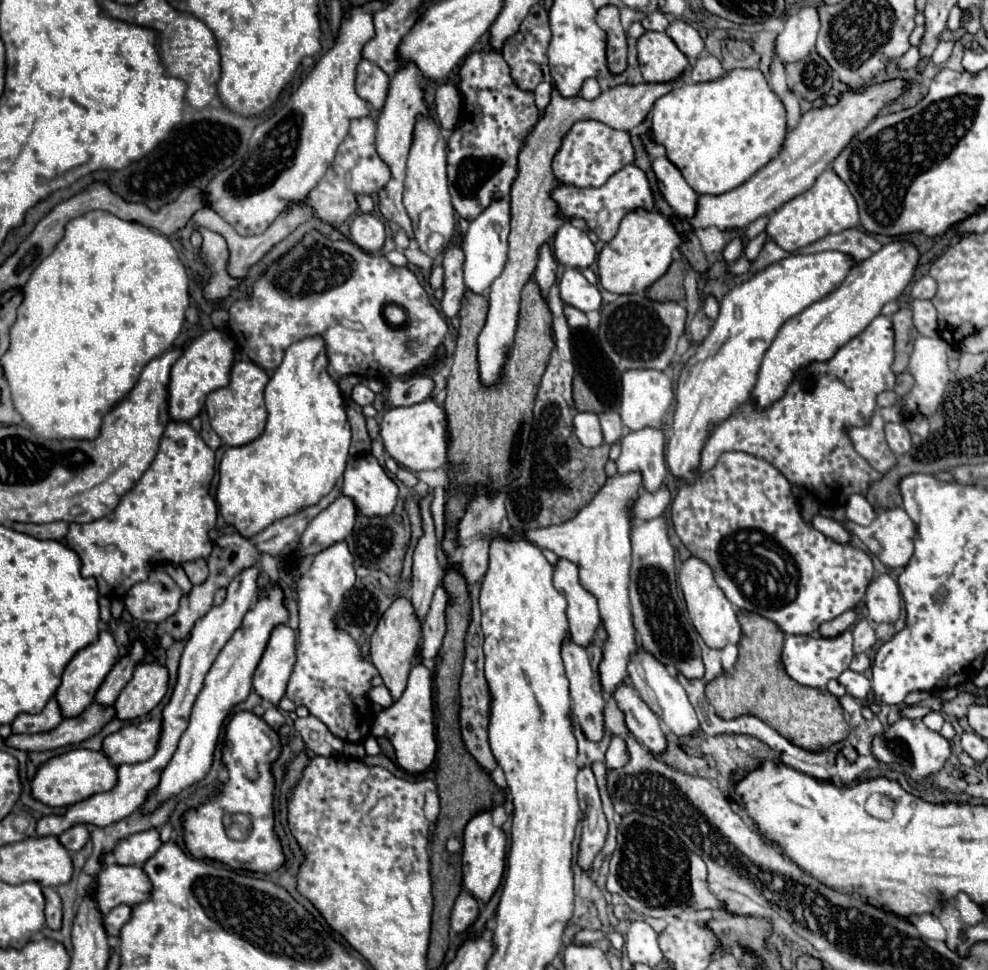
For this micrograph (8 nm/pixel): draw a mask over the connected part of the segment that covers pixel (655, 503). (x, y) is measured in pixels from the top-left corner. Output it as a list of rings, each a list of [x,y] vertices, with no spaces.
[[[661,484],[661,488],[655,492],[641,490],[637,502],[631,506],[631,514],[633,518],[639,520],[651,520],[655,516],[661,516],[669,506],[669,502],[671,502],[671,492],[665,484]]]

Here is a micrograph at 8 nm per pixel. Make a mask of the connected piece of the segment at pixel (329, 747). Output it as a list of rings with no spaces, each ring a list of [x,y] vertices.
[[[315,716],[307,718],[297,718],[295,720],[295,730],[301,734],[303,742],[307,748],[311,748],[319,756],[333,756],[333,754],[343,754],[343,740],[331,734],[331,730]]]

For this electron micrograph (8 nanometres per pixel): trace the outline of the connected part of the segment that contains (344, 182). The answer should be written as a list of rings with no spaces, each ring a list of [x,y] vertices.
[[[369,116],[359,118],[359,120],[351,122],[349,134],[339,144],[337,154],[335,154],[333,162],[329,164],[321,182],[303,200],[289,202],[287,208],[309,206],[313,210],[313,218],[321,220],[323,224],[329,224],[329,226],[337,228],[343,222],[347,222],[349,216],[353,216],[359,210],[357,196],[377,194],[387,184],[389,178],[391,178],[391,170],[387,168],[387,164],[375,152],[375,122]]]

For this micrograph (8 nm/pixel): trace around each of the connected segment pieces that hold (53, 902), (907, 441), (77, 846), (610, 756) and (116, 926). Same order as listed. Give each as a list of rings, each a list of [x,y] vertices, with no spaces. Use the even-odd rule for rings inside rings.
[[[43,888],[47,906],[45,906],[45,924],[51,930],[61,928],[61,898],[53,888]]]
[[[893,422],[885,424],[885,440],[897,456],[911,450],[911,434],[909,434],[907,426],[901,422],[899,424],[893,424]]]
[[[75,824],[69,830],[65,830],[59,836],[59,842],[63,844],[63,848],[67,848],[69,852],[77,852],[85,846],[85,842],[89,840],[89,832],[85,828],[85,824]]]
[[[613,738],[611,746],[609,746],[607,754],[605,754],[605,758],[607,758],[607,762],[605,762],[607,768],[619,768],[619,766],[623,766],[627,762],[625,742],[621,738]]]
[[[121,904],[117,908],[113,908],[105,918],[103,918],[103,928],[107,932],[107,936],[119,936],[121,926],[129,920],[131,916],[131,906]]]

